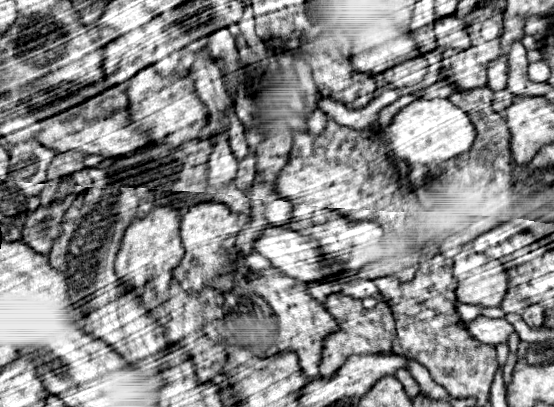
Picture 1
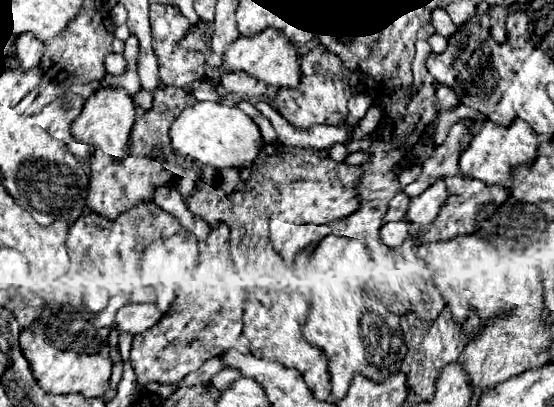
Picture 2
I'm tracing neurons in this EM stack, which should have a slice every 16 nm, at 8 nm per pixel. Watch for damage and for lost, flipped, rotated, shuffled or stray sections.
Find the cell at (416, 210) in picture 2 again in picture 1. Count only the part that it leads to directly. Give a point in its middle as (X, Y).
(223, 171)

